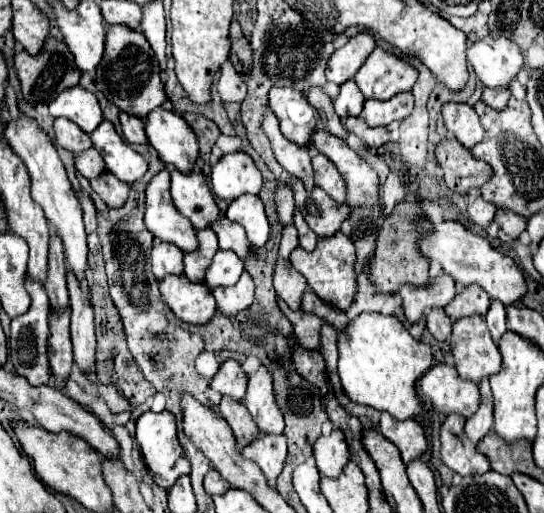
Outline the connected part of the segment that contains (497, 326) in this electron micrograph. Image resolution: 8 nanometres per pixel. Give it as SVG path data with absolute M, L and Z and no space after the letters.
M497 300L491 302L491 308L485 316L485 322L487 322L487 328L491 332L491 338L495 344L499 344L501 336L507 332L507 326L505 326L505 320L507 320L507 314L505 314L505 306L499 304Z

